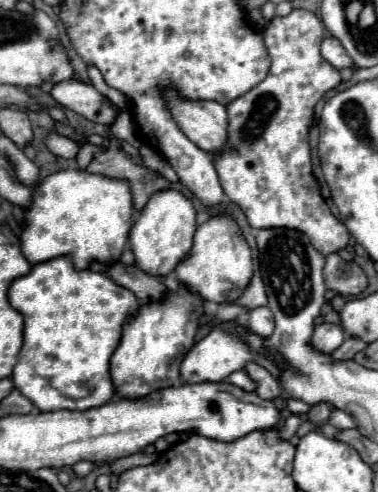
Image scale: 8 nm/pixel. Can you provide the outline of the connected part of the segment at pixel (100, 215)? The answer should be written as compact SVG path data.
M59 171L45 177L35 189L31 207L21 227L21 251L31 265L61 257L65 253L79 259L79 269L93 261L117 263L129 237L133 217L131 189L125 181L91 175L87 171Z

